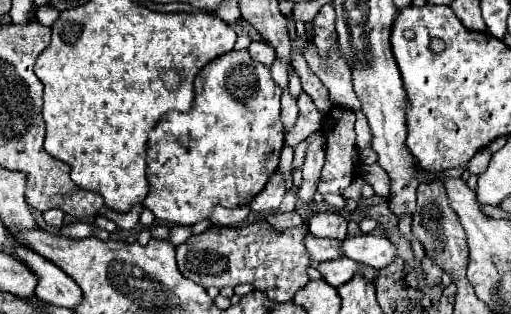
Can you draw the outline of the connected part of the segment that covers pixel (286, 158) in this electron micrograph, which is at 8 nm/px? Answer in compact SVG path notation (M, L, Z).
M285 145L280 154L278 169L286 174L286 188L288 188L288 190L293 186L293 178L291 174L293 157L294 148Z

